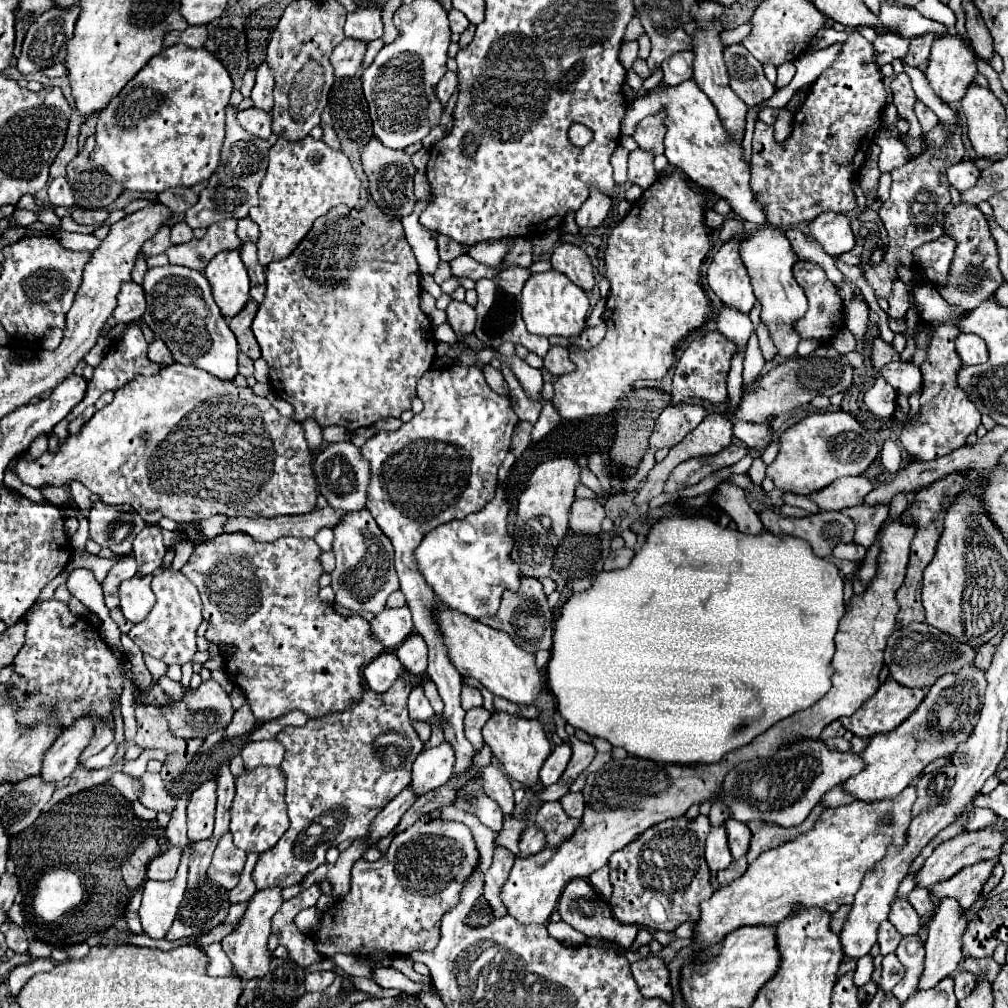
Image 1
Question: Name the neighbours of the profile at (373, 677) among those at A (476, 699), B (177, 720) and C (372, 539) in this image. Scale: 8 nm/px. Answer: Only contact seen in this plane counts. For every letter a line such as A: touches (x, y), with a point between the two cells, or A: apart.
A: apart
B: apart
C: apart

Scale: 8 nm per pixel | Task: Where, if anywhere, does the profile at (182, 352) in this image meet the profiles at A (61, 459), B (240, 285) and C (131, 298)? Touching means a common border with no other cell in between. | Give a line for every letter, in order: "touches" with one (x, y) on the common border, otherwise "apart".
A: touches (204, 370)
B: touches (213, 295)
C: touches (145, 300)

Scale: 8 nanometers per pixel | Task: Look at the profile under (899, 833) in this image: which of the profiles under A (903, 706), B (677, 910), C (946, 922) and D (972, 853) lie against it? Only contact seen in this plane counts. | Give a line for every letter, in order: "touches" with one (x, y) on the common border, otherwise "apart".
A: apart
B: touches (700, 905)
C: apart
D: apart

